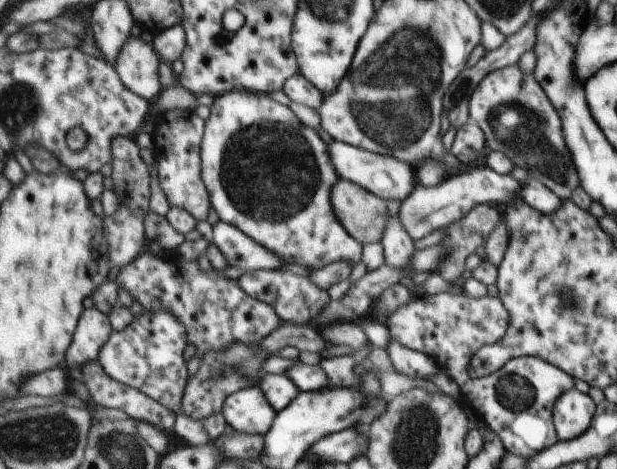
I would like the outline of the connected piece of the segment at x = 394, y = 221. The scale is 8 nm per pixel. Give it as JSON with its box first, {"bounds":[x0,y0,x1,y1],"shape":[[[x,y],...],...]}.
{"bounds":[381,200,415,270],"shape":[[[386,200],[389,209],[389,220],[384,230],[381,244],[385,255],[385,263],[390,267],[406,270],[415,254],[414,240],[402,227],[398,214],[400,202]]]}

